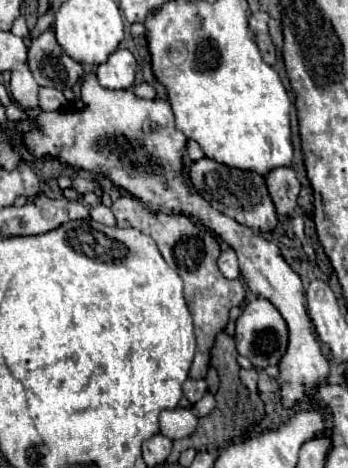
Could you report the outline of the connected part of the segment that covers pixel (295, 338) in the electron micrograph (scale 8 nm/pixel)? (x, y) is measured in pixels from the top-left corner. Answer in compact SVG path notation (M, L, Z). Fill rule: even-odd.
M93 72L85 76L83 86L89 86L89 94L87 90L83 92L85 108L77 112L39 112L35 118L35 128L21 134L23 146L29 148L37 160L51 156L61 164L103 174L115 186L143 200L153 212L185 214L191 222L203 224L225 244L229 244L239 258L241 276L249 290L255 296L269 300L281 312L289 328L289 346L279 362L277 374L283 408L307 404L307 394L315 392L315 388L329 376L329 358L323 354L313 322L307 314L305 290L299 274L285 262L277 244L269 242L253 228L241 226L233 218L211 208L211 204L207 204L203 196L195 192L195 188L191 188L187 174L183 174L183 150L187 138L183 132L177 132L167 98L143 100L137 98L133 90L105 90L99 86Z

